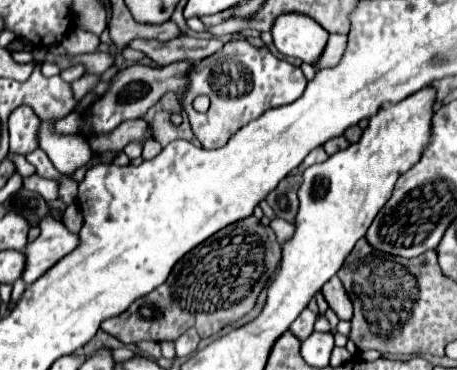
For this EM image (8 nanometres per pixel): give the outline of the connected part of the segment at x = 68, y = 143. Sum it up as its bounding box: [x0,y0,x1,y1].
[41,120,93,176]

